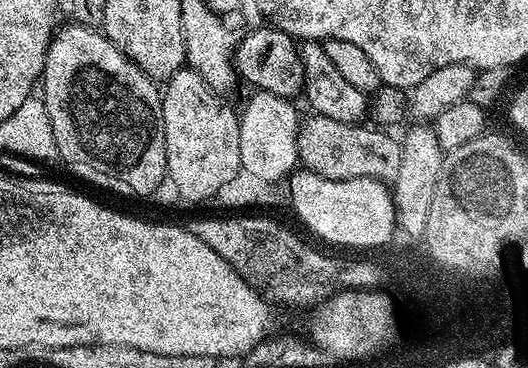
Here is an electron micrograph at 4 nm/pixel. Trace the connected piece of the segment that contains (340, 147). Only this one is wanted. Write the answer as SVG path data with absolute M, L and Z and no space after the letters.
M318 115L310 116L310 118L310 121L308 118L302 124L301 133L297 137L297 155L300 164L308 172L317 173L321 177L335 179L336 181L346 181L356 177L374 177L375 180L386 183L393 183L396 180L399 175L402 142L397 137L395 139L389 134L392 132L381 127L370 127L365 123L341 123L336 119Z

